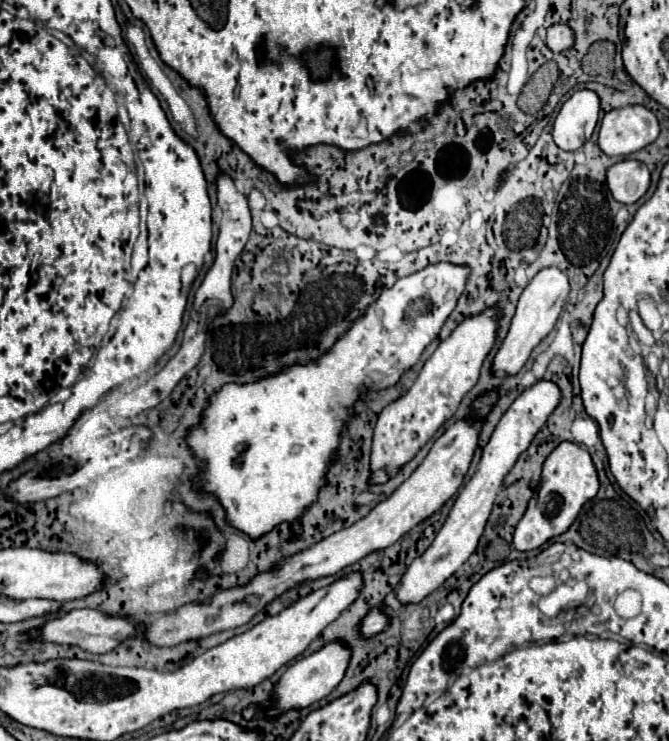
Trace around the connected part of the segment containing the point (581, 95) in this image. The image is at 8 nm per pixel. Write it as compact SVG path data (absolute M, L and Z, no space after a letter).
M576 91L556 115L552 137L564 151L576 151L592 135L600 113L600 99L594 91Z

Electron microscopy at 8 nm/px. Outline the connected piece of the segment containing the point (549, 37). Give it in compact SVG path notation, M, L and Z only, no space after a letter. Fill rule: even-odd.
M552 25L546 31L546 45L554 53L560 53L564 49L570 49L574 43L574 33L568 25Z

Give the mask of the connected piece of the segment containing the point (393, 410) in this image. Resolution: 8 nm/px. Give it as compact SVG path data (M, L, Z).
M486 309L482 315L464 319L448 339L444 339L432 357L424 363L416 383L406 395L390 403L378 417L370 455L370 483L380 485L390 481L414 455L432 439L444 421L448 421L462 397L476 385L480 367L494 347L498 329L498 311Z

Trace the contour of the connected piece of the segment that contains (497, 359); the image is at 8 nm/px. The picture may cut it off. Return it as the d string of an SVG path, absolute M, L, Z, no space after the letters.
M542 269L530 283L528 287L522 291L518 305L516 305L516 313L512 317L510 323L510 331L506 335L506 339L502 341L500 349L494 355L492 361L492 373L506 373L506 375L516 375L524 363L528 361L532 349L552 331L552 327L556 325L556 319L562 311L562 305L566 303L570 293L570 283L566 281L566 275L560 269Z

